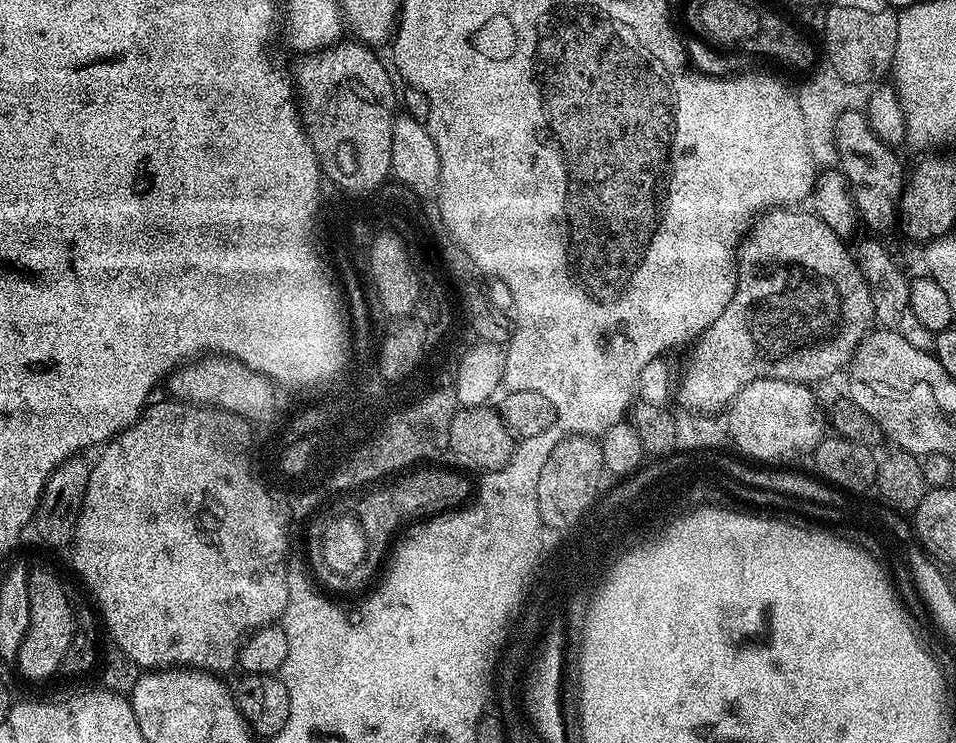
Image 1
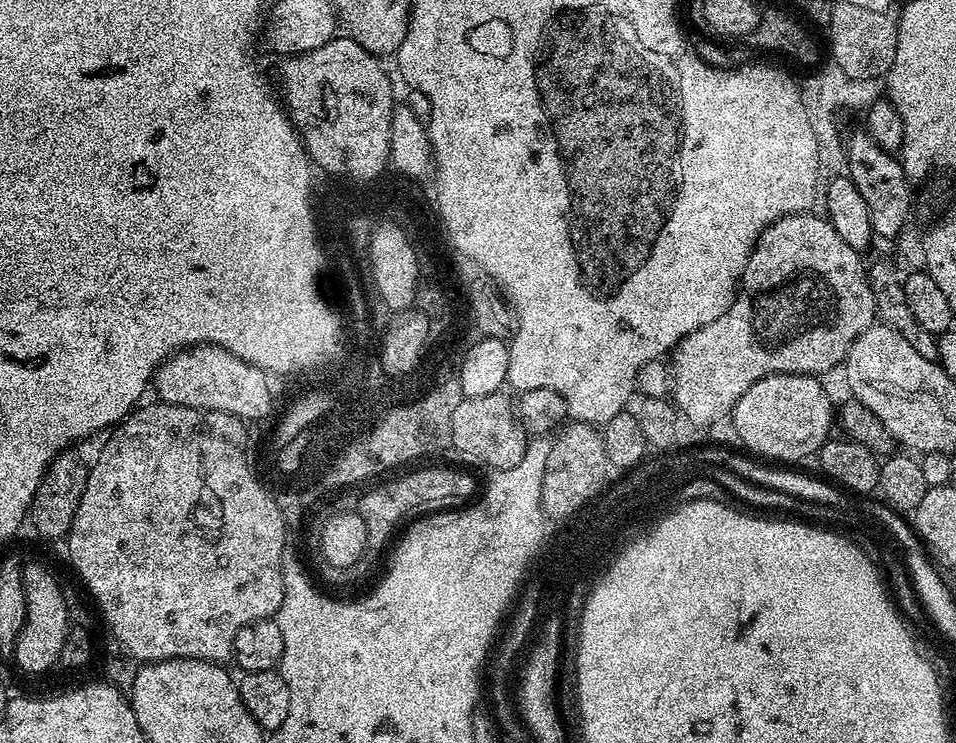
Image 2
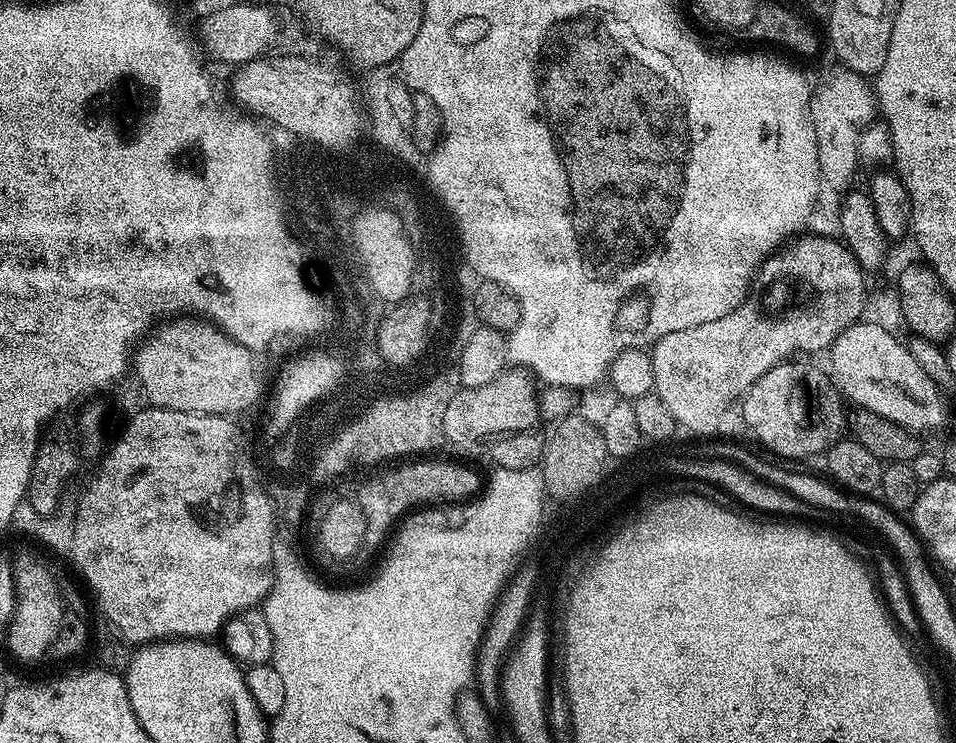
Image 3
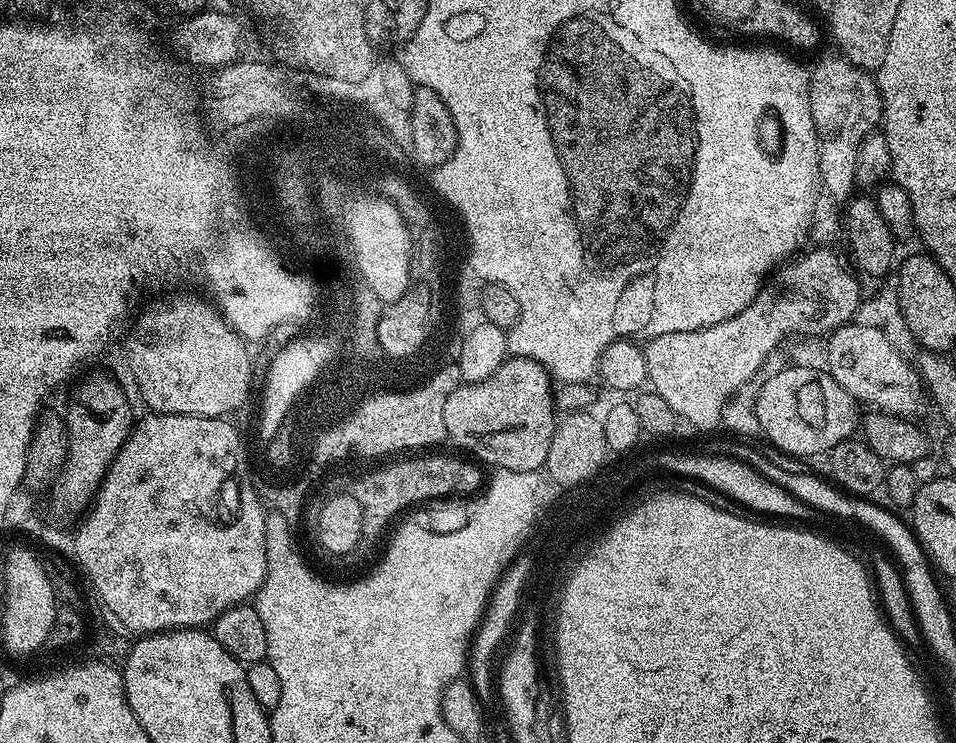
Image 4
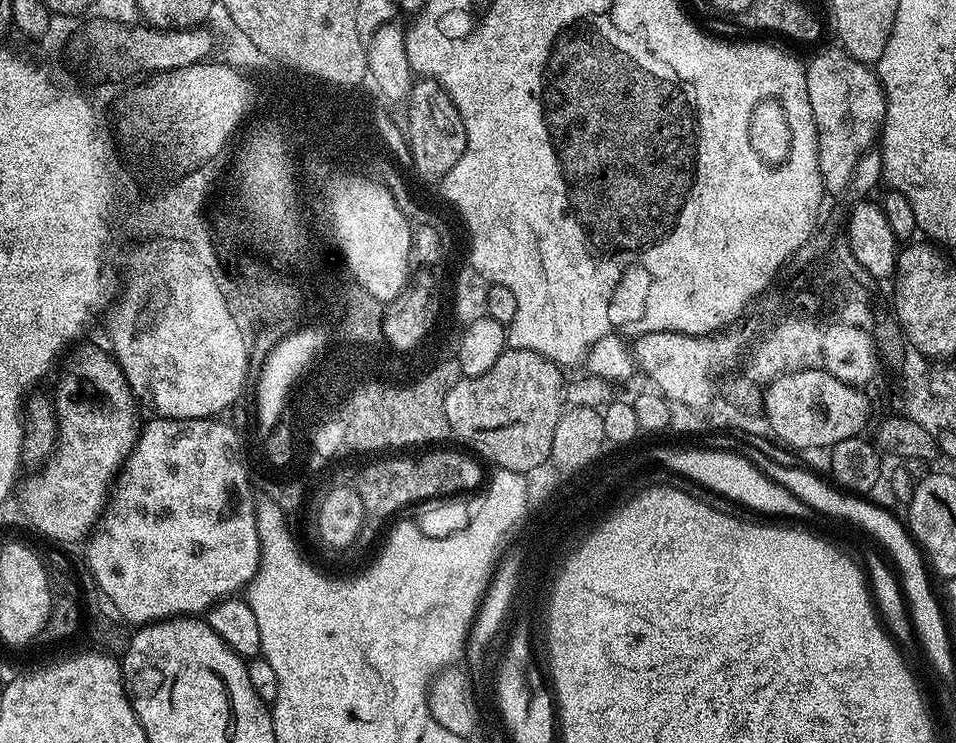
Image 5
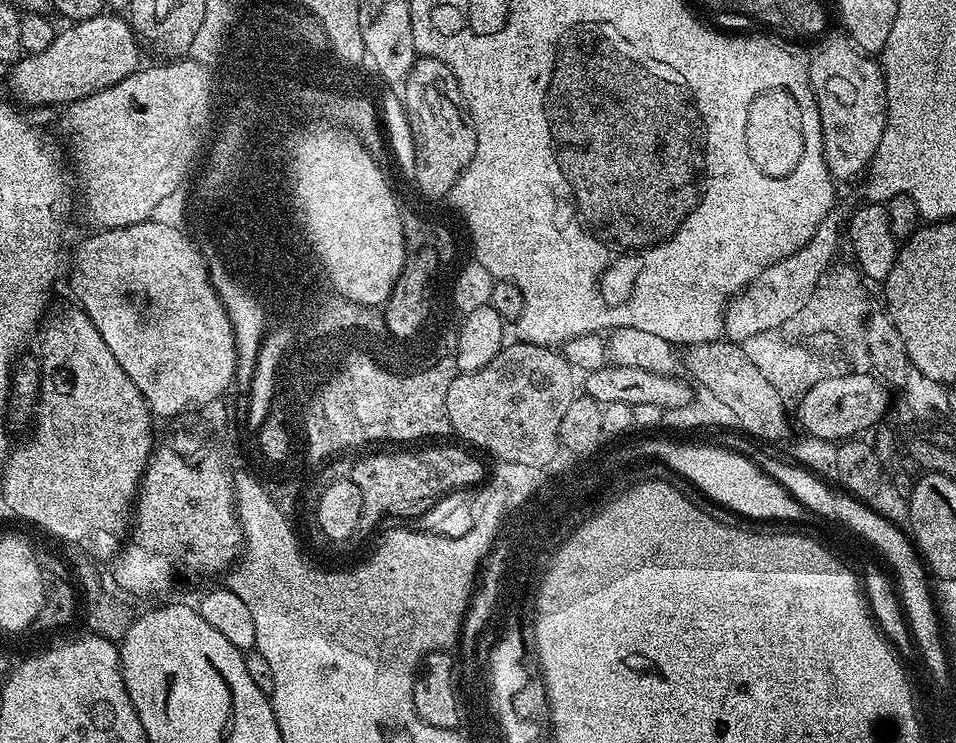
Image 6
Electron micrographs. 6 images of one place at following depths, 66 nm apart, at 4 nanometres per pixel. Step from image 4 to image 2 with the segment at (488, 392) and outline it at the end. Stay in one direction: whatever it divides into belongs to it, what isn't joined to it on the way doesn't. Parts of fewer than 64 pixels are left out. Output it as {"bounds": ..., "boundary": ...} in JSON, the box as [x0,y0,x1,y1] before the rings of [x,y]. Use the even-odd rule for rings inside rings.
{"bounds":[455,392,530,470],"boundary":[[[495,392],[481,399],[470,398],[458,403],[455,424],[456,444],[461,451],[478,462],[487,463],[493,470],[512,468],[525,460],[530,440],[516,418],[514,404],[504,394]]]}

